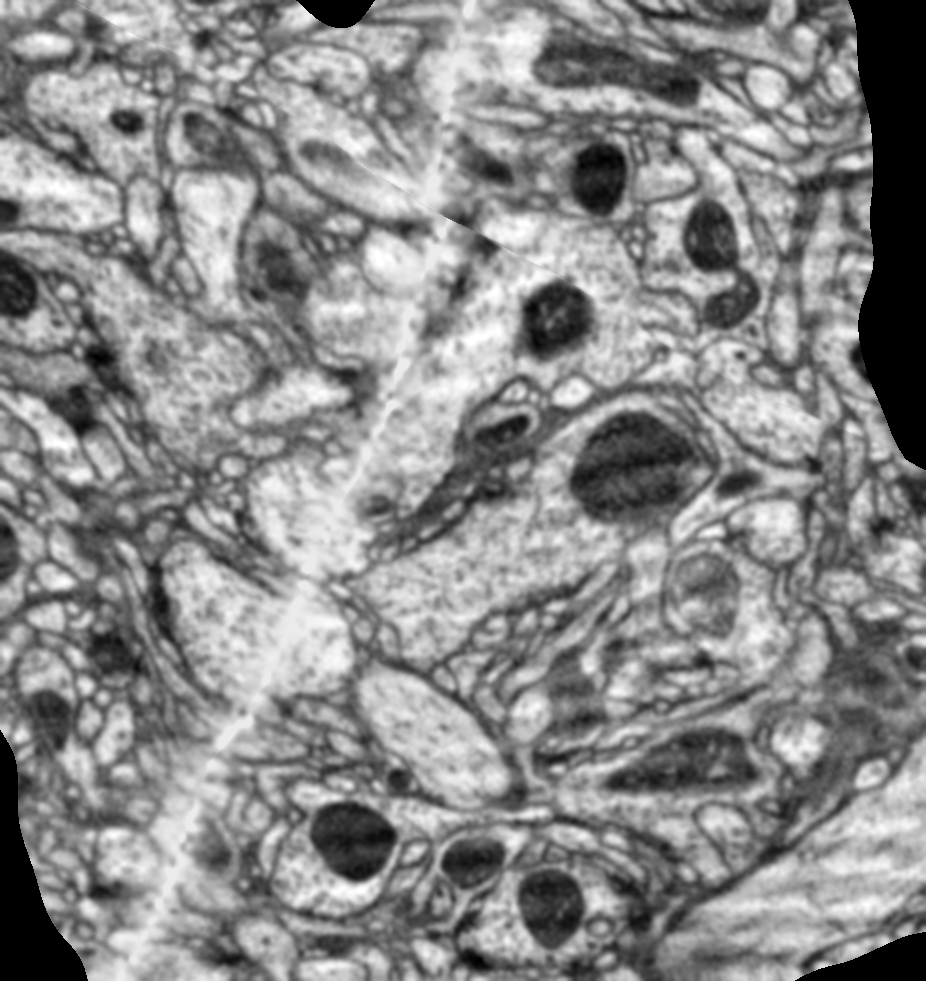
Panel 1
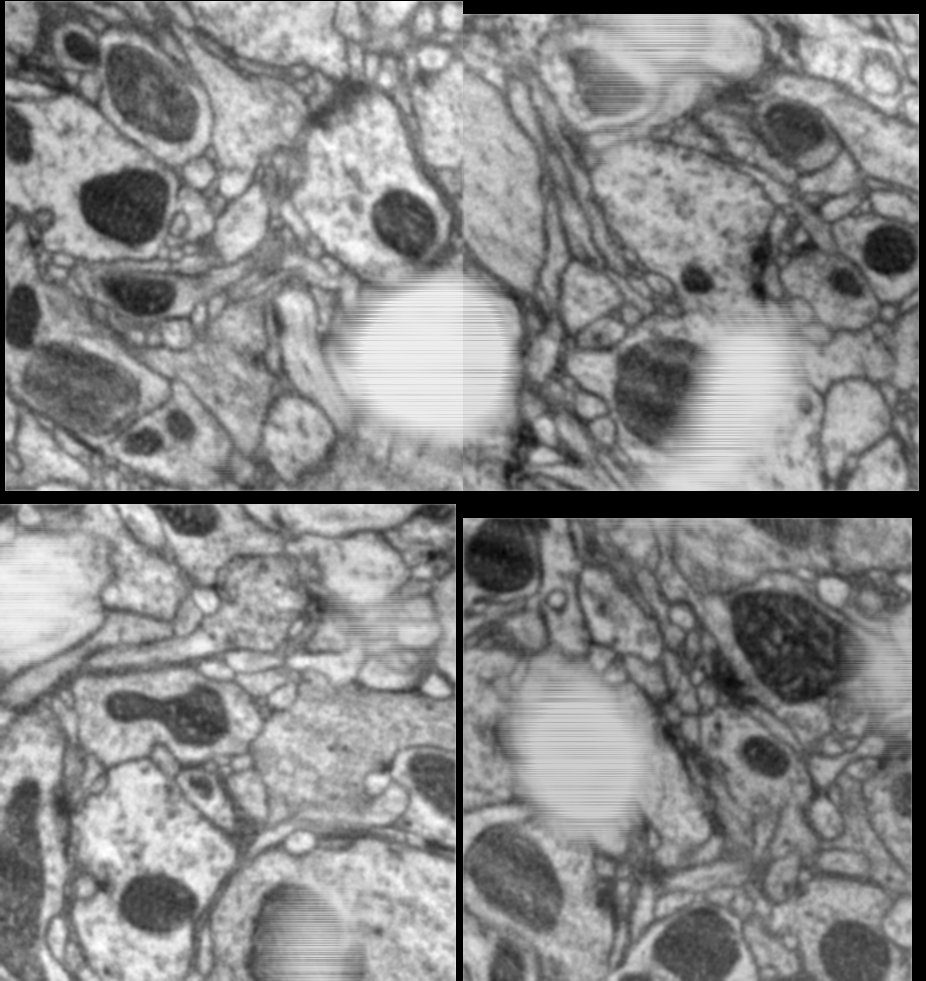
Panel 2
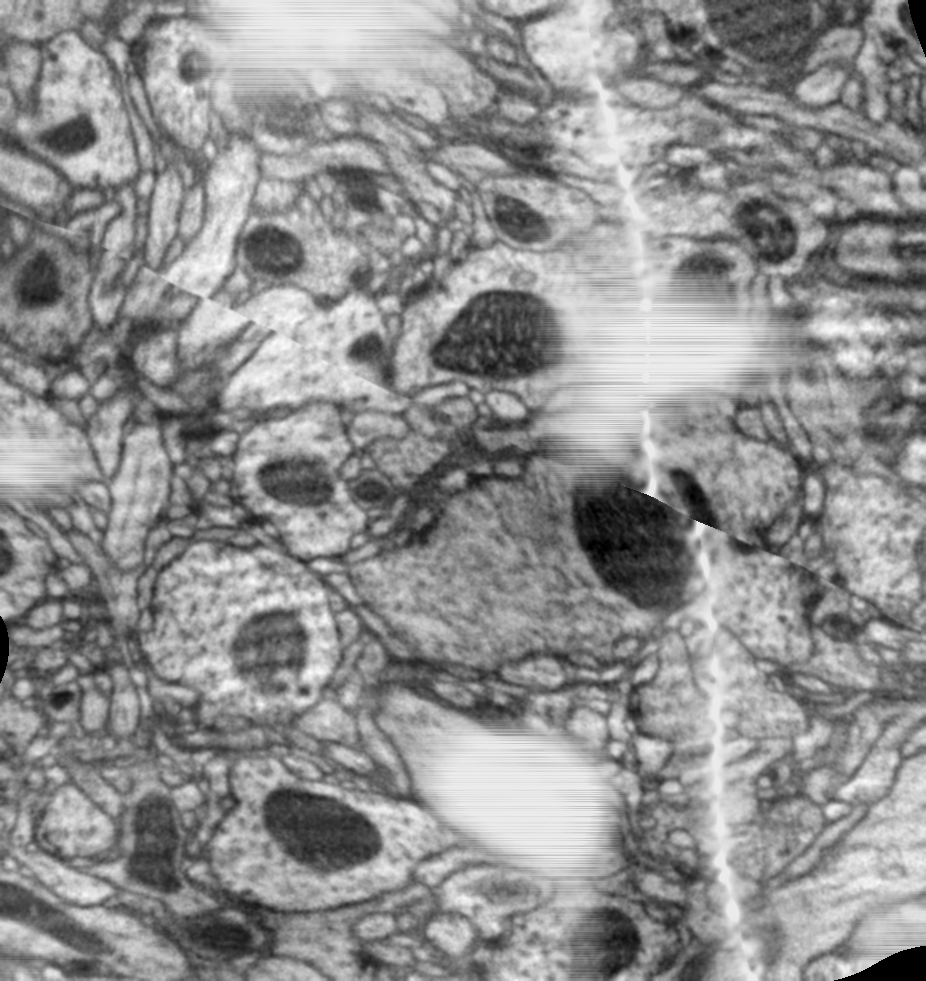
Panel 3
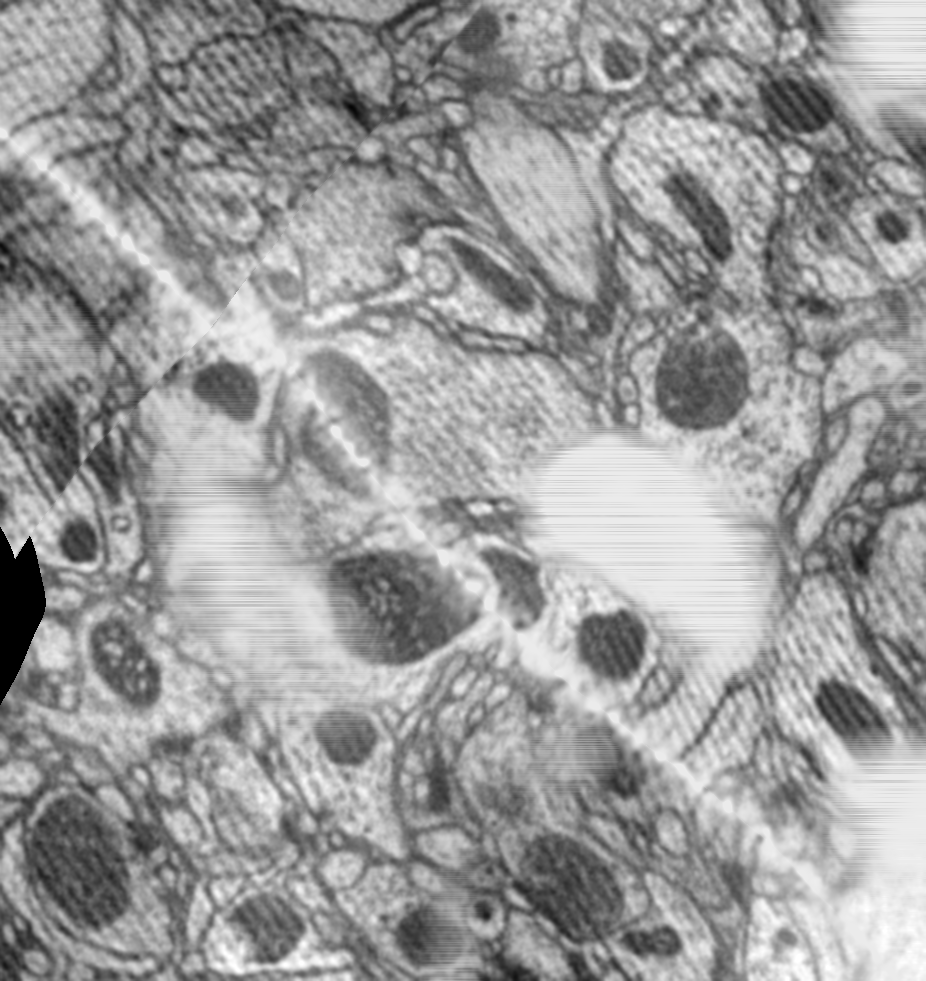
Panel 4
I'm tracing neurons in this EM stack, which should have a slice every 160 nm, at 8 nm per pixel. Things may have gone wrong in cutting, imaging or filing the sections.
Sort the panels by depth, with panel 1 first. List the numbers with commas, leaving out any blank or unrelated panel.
1, 3, 4, 2

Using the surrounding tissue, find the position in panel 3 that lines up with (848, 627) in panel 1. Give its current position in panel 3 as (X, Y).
(820, 697)

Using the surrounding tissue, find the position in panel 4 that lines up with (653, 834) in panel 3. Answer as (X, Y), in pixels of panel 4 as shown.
(413, 128)

